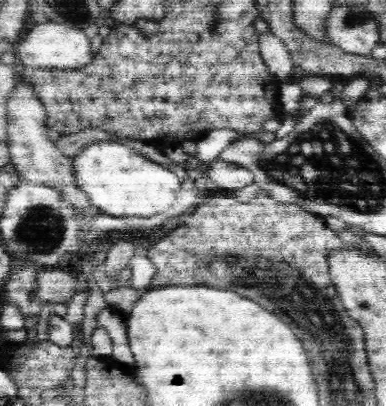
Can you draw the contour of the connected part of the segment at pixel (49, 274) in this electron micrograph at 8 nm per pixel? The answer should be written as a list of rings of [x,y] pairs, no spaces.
[[[69,267],[45,268],[36,275],[32,297],[44,302],[68,304],[76,295],[77,272]]]

